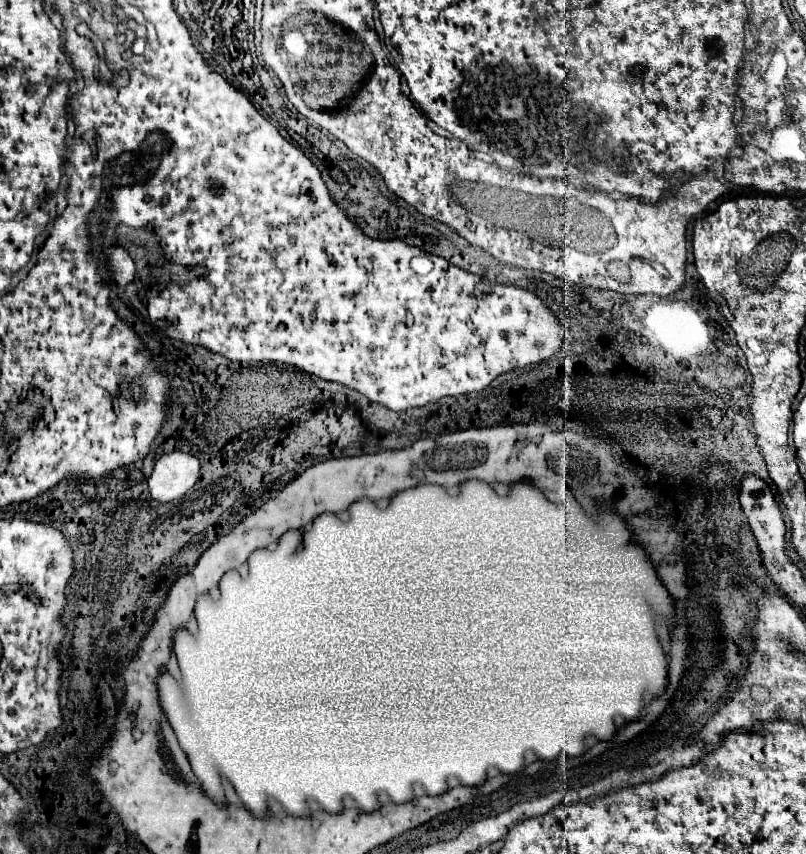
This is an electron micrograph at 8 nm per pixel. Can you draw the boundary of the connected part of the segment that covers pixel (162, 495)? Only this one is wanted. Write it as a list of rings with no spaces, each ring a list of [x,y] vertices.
[[[172,452],[164,454],[148,480],[150,494],[158,502],[174,502],[184,496],[200,478],[200,460],[198,456]]]

